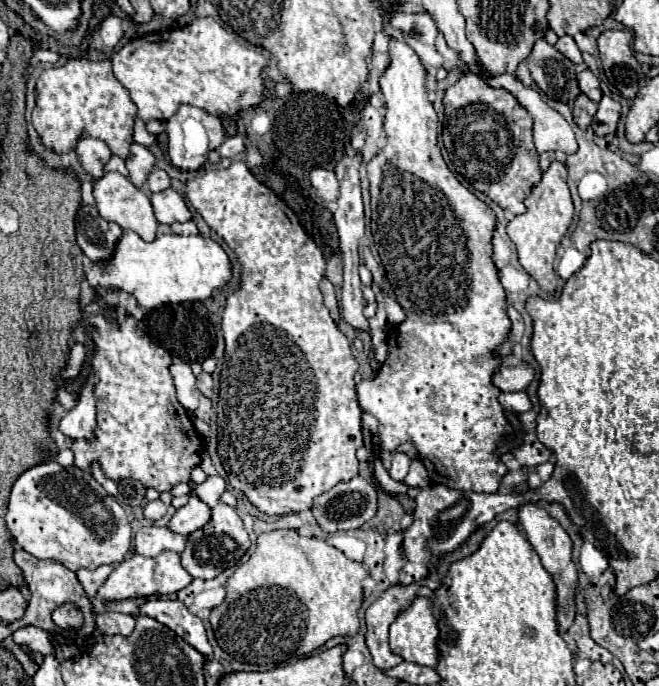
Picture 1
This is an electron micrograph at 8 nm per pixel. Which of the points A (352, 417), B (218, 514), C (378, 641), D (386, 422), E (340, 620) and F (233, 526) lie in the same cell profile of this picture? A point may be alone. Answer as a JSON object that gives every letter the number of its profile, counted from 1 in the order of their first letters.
{"A":1,"B":2,"C":3,"D":4,"E":5,"F":2}

